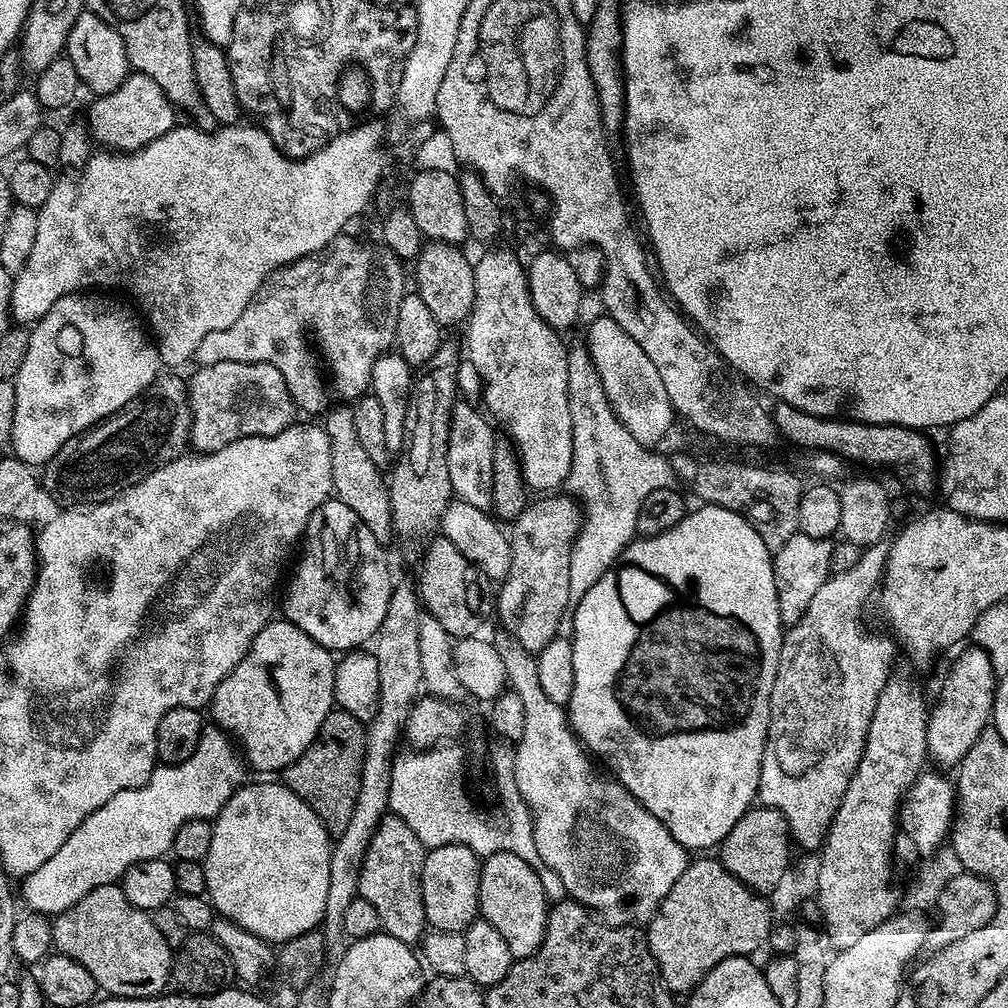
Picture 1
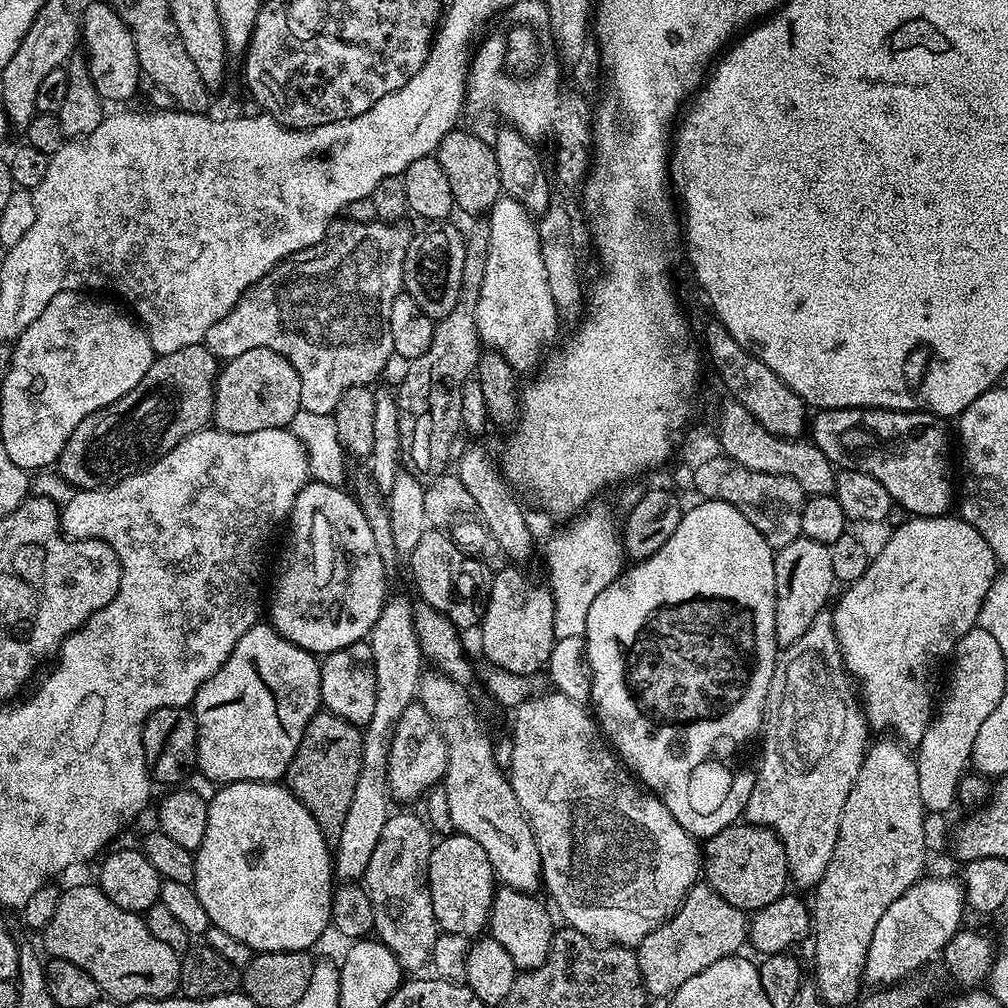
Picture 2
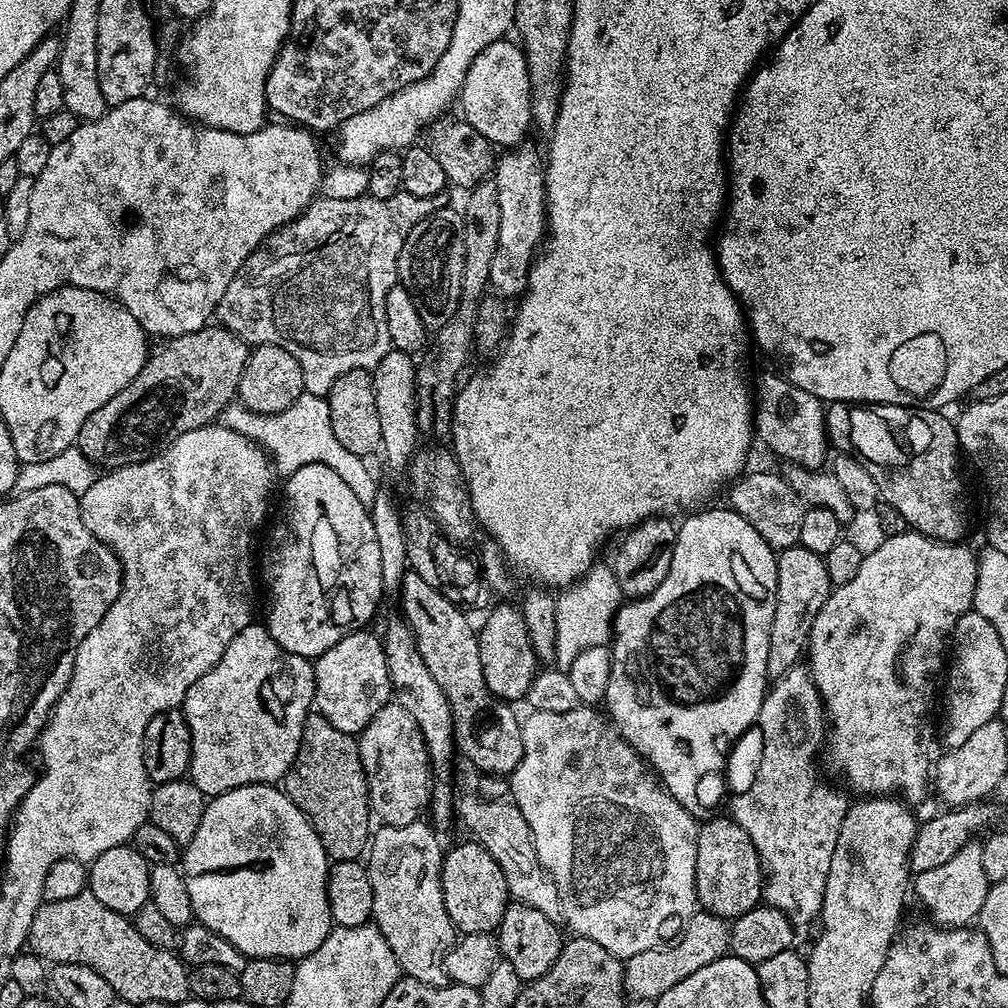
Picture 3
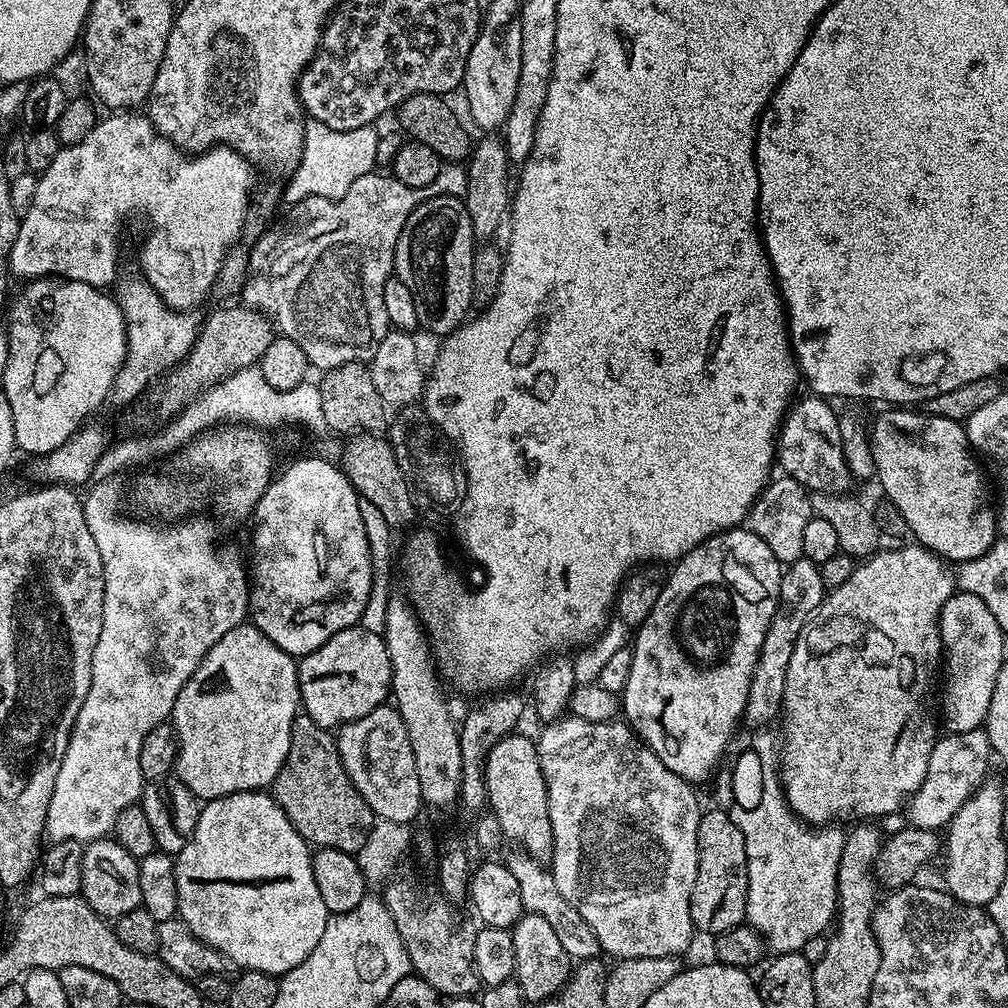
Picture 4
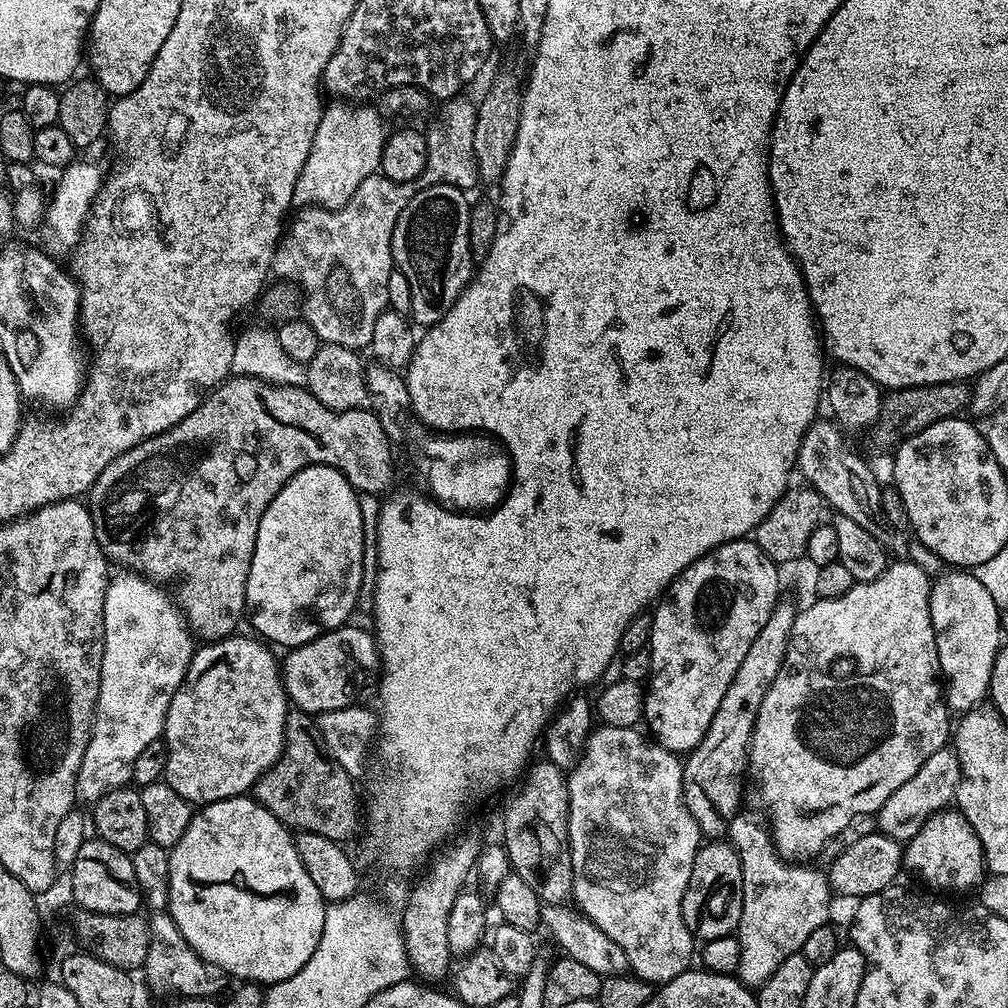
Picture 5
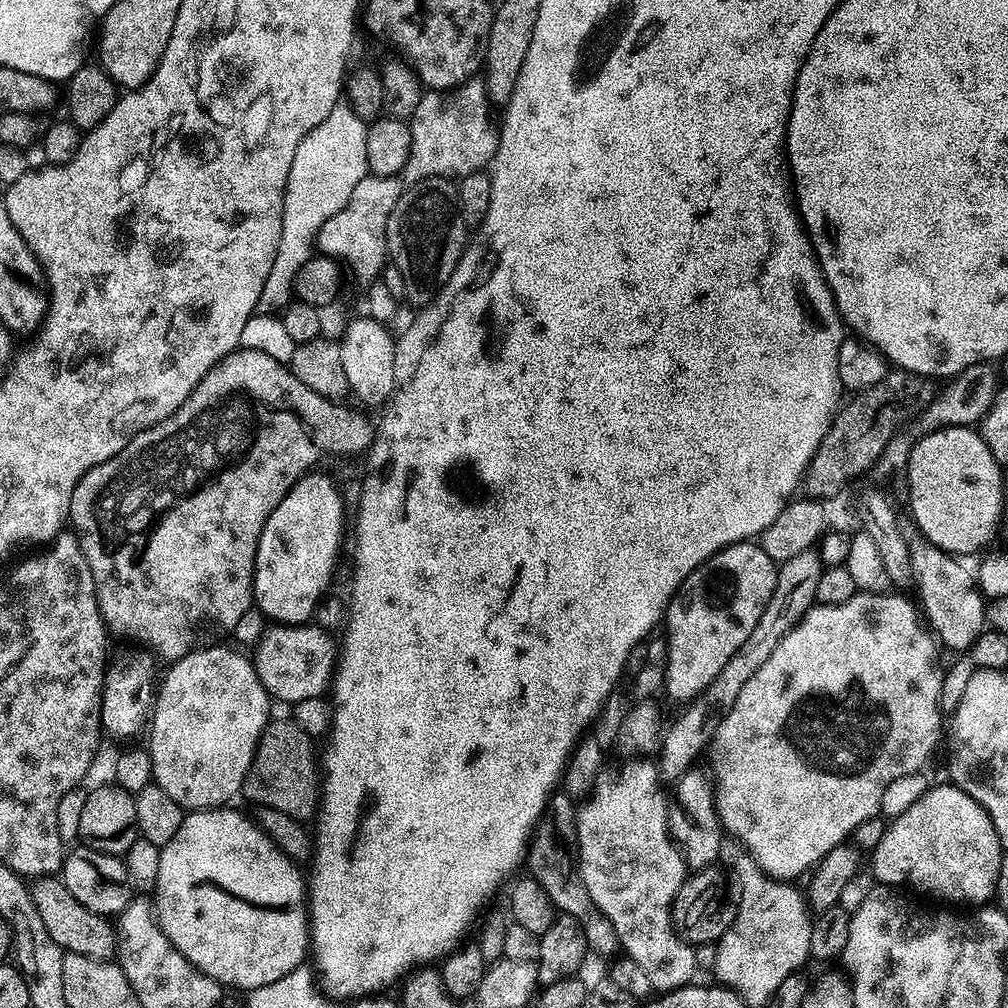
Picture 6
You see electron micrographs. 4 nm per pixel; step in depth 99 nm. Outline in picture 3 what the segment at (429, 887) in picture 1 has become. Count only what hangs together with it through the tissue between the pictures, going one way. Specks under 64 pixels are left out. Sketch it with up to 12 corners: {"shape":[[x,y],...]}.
{"shape":[[468,838],[440,868],[457,933],[495,933],[506,874]]}

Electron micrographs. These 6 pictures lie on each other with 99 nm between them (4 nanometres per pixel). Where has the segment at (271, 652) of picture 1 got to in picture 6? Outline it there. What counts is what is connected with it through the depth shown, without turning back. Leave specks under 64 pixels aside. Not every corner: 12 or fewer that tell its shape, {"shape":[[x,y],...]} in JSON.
{"shape":[[224,647],[171,661],[153,781],[185,810],[243,789],[270,697]]}

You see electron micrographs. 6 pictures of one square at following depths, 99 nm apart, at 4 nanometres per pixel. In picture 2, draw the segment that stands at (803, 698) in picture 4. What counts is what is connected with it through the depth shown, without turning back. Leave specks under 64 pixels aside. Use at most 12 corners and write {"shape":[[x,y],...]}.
{"shape":[[893,527],[831,609],[869,729],[919,745],[994,550]]}

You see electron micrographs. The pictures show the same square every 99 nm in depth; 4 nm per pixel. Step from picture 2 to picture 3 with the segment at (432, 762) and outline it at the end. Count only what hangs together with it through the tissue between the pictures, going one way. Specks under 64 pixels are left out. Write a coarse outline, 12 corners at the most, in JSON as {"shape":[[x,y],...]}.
{"shape":[[382,706],[358,743],[375,819],[410,826],[430,804],[422,730]]}

